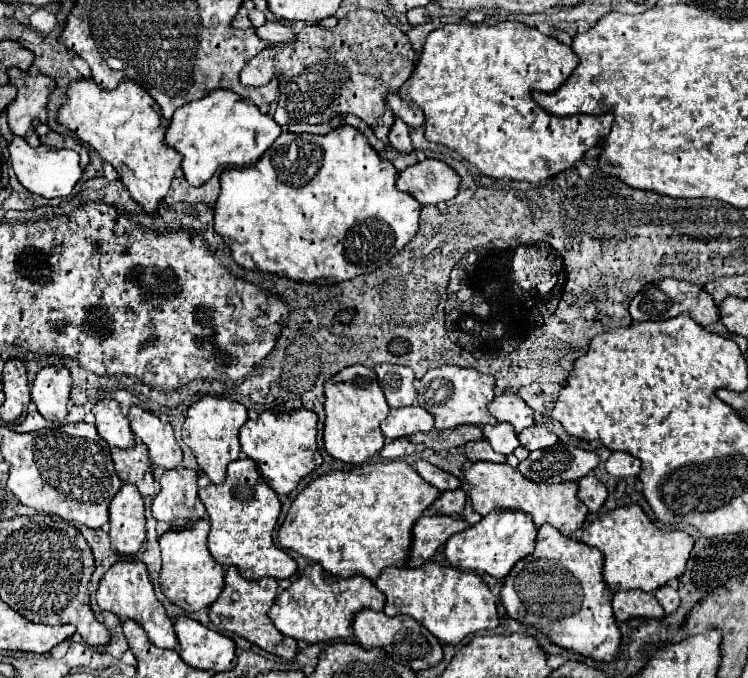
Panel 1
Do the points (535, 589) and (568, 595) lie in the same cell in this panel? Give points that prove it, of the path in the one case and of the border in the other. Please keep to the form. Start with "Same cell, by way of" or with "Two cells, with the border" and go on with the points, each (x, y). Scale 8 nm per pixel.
Same cell, by way of (551, 590)

